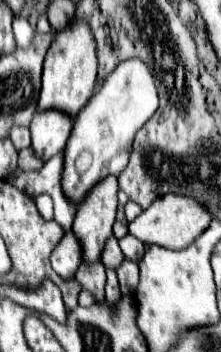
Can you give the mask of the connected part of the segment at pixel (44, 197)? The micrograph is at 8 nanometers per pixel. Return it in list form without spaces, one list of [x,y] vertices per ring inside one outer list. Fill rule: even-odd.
[[[40,194],[36,200],[36,206],[38,206],[38,212],[46,218],[46,220],[52,220],[52,198],[48,194]]]

